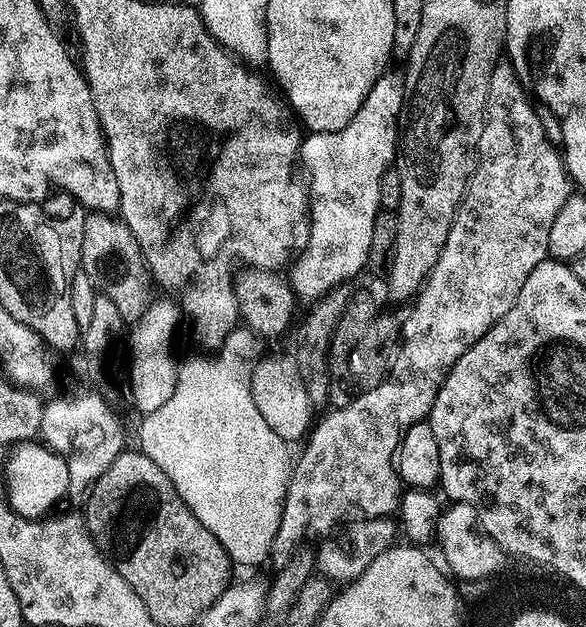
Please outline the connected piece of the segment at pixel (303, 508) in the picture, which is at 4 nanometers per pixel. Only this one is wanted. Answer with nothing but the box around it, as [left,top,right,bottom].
[272,59,570,554]

